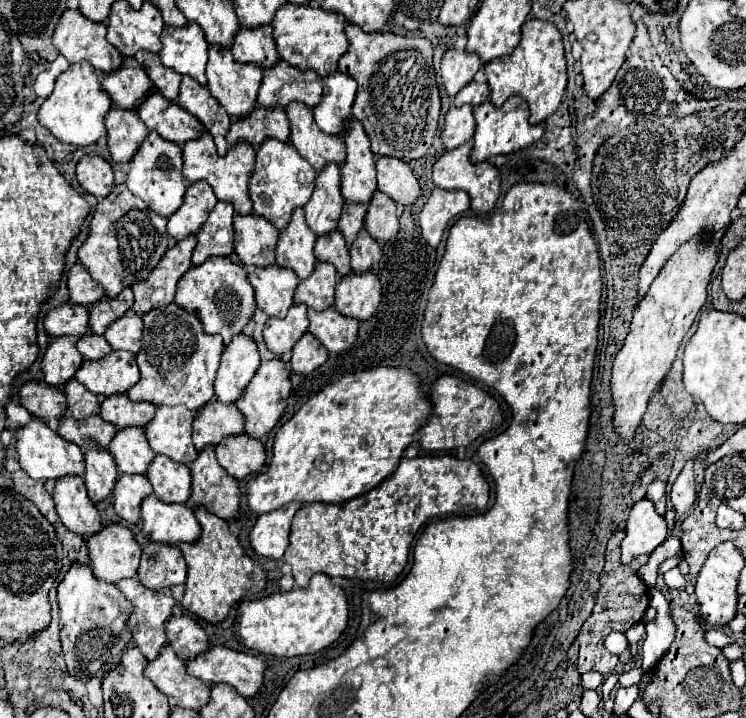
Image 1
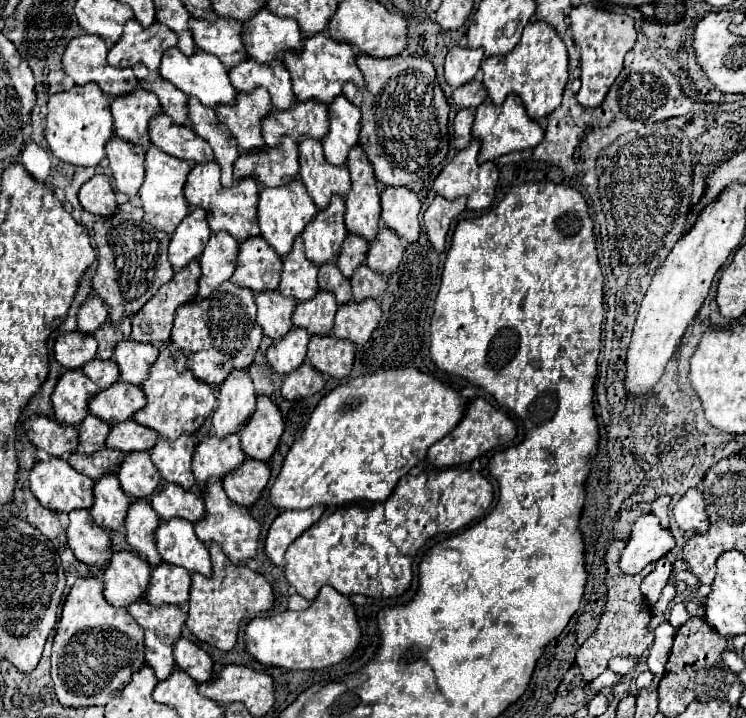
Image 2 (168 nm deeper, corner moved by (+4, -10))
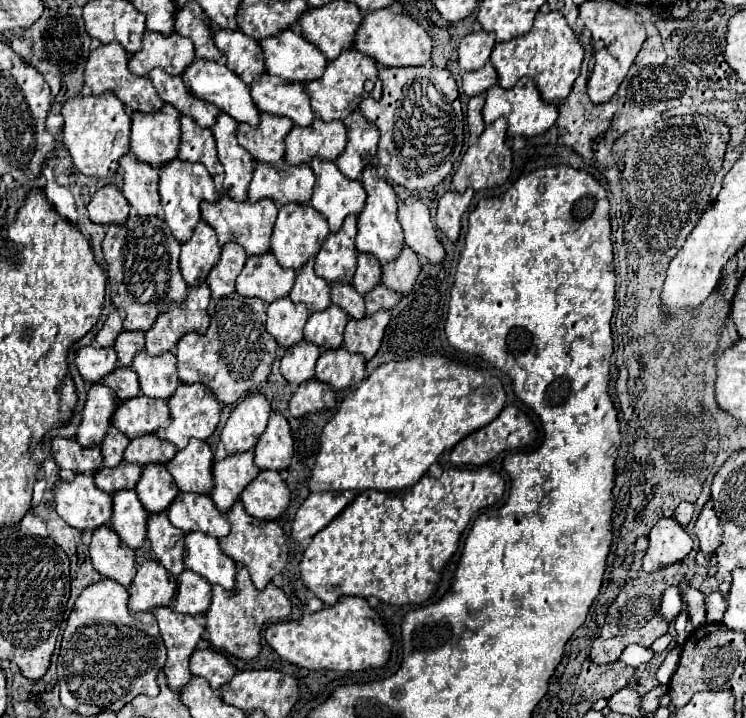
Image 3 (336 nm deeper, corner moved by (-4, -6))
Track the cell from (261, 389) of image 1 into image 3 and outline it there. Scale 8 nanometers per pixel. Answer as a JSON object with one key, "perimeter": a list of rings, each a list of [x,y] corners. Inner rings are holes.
{"perimeter":[[[270,414],[268,426],[256,442],[254,462],[260,470],[284,470],[290,464],[294,452],[294,440],[290,434],[290,424],[284,414]]]}

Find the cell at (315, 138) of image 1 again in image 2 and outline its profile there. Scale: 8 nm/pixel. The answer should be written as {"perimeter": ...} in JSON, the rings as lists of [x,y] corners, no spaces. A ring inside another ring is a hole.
{"perimeter":[[[302,138],[298,144],[300,150],[300,178],[318,206],[318,210],[328,208],[332,196],[346,196],[352,188],[350,174],[346,166],[334,168],[326,162],[322,144],[312,138]]]}

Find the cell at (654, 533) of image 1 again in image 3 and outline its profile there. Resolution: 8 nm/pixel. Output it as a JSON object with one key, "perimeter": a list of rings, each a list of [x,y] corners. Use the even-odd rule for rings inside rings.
{"perimeter":[[[660,518],[650,530],[648,542],[648,550],[642,558],[642,568],[646,572],[680,562],[692,550],[690,534],[674,518]]]}

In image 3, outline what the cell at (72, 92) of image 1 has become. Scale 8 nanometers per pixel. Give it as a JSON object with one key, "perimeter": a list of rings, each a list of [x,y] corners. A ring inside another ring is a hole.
{"perimeter":[[[114,94],[74,96],[62,106],[64,116],[64,146],[68,148],[74,166],[88,176],[112,176],[120,156],[130,150],[130,114]]]}

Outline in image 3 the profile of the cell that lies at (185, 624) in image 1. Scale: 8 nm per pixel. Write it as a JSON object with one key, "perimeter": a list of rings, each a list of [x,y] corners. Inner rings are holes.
{"perimeter":[[[196,648],[190,658],[190,672],[206,678],[210,686],[218,690],[222,684],[232,680],[234,666],[226,656],[222,656],[220,652],[214,652],[212,648]]]}

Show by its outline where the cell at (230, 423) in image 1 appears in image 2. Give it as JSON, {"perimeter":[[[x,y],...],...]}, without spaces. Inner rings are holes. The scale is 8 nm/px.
{"perimeter":[[[232,434],[232,438],[204,438],[196,446],[196,454],[192,460],[192,470],[196,476],[196,486],[200,492],[204,492],[206,484],[212,478],[224,480],[228,472],[238,468],[246,460],[246,454],[240,448],[238,434]]]}

